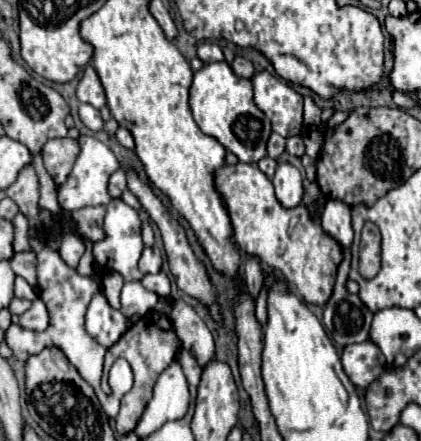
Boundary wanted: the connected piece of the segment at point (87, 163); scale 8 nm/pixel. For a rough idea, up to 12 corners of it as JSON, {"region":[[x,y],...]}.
{"region":[[80,136],[80,156],[58,188],[64,210],[108,204],[112,150]]}

